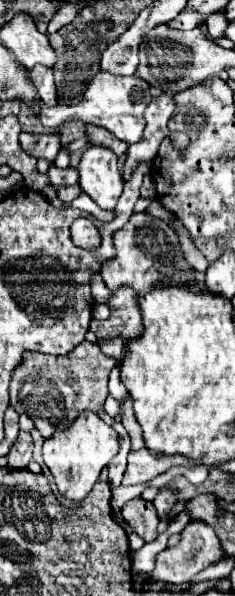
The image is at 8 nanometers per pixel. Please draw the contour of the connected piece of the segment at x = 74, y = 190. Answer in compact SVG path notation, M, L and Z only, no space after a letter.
M70 185L70 187L58 187L56 193L58 193L58 199L70 203L70 201L74 201L82 193L82 189L80 189L80 185Z

